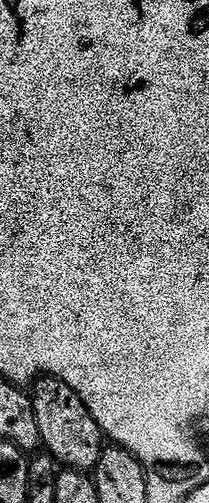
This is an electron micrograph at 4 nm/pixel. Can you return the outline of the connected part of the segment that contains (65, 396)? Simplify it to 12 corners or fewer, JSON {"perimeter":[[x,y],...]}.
{"perimeter":[[53,376],[32,385],[44,451],[92,473],[103,433]]}

